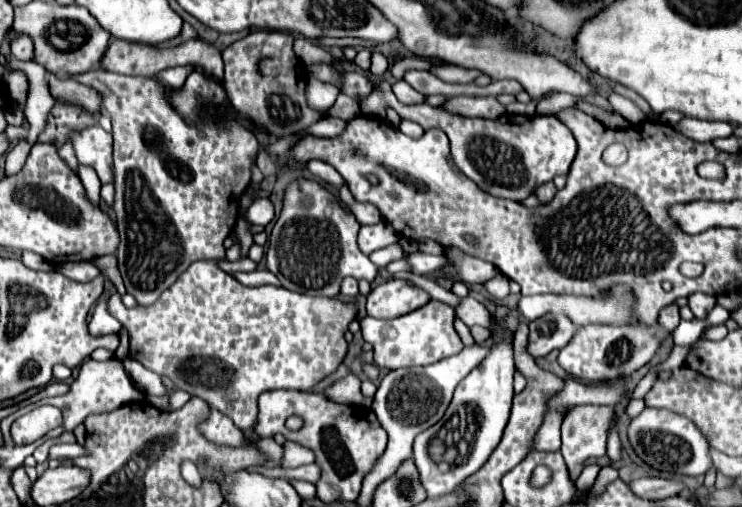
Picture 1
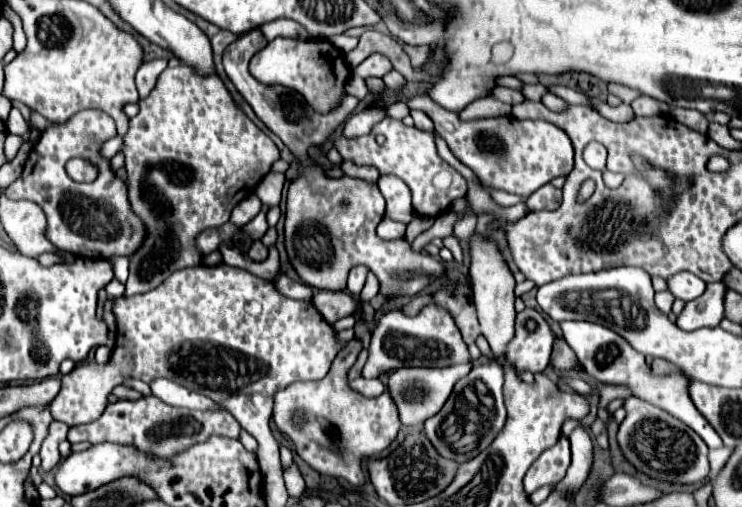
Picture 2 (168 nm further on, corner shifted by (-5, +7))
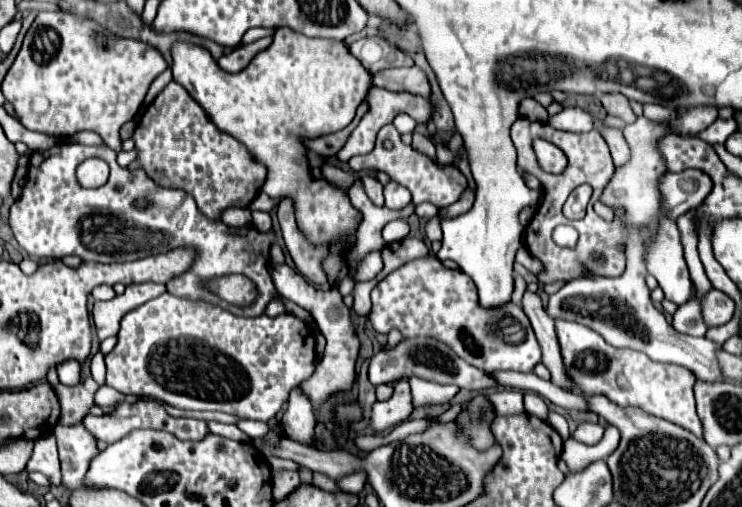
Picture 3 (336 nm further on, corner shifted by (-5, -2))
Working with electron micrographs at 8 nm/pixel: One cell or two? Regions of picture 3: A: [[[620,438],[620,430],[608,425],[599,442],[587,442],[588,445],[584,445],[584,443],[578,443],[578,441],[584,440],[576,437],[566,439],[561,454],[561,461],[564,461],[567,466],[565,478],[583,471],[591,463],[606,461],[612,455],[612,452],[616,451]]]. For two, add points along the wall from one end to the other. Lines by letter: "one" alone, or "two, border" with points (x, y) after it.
A: one

